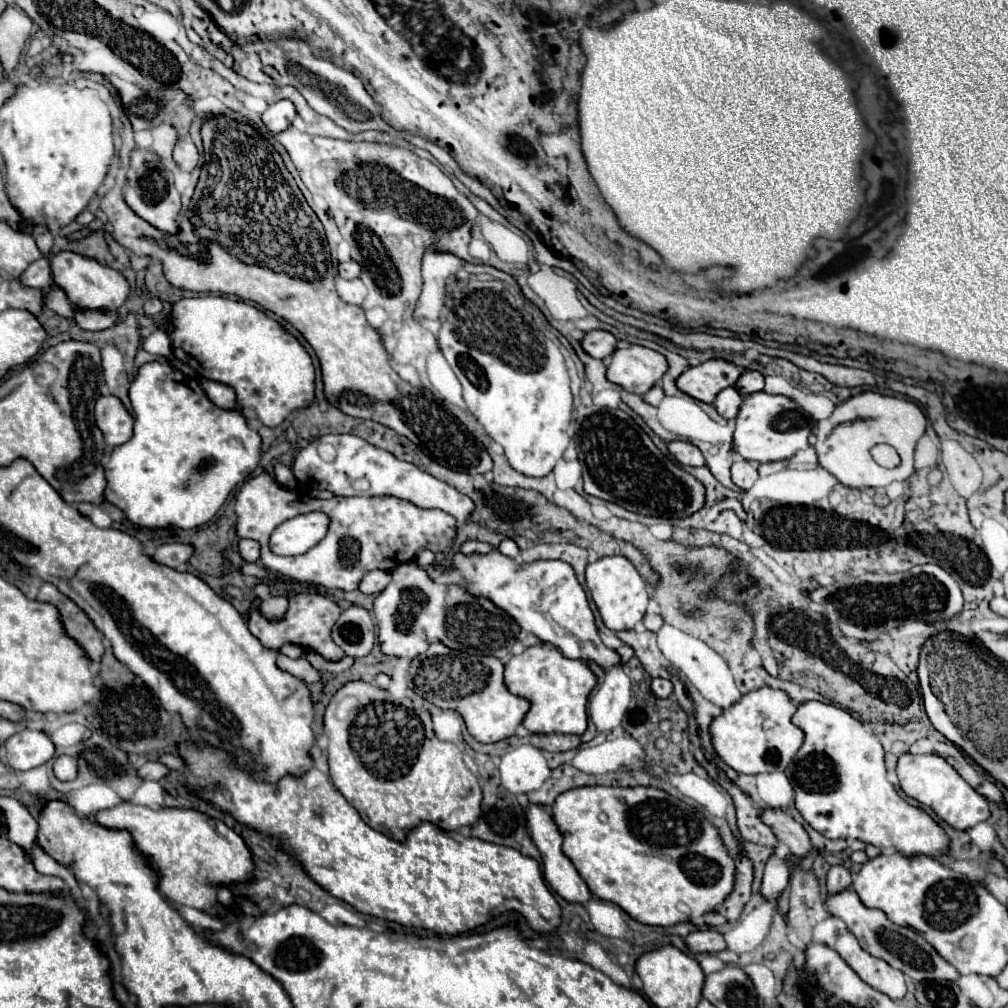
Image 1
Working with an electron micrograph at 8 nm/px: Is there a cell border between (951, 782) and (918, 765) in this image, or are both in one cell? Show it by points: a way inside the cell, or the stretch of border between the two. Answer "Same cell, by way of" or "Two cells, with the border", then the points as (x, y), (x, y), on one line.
Same cell, by way of (933, 781)

